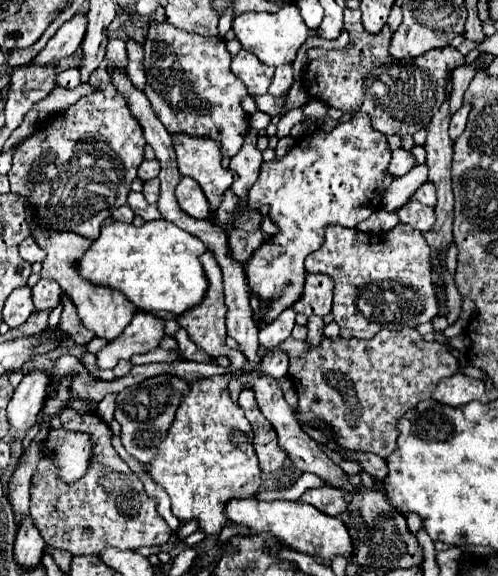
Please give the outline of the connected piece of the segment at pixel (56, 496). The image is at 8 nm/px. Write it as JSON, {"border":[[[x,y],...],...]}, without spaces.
{"border":[[[71,410],[61,412],[61,422],[65,430],[91,434],[91,442],[95,442],[95,462],[75,484],[59,482],[55,464],[49,458],[37,464],[31,478],[31,516],[45,544],[67,550],[73,556],[99,554],[99,550],[111,546],[137,550],[141,546],[165,544],[171,536],[171,528],[159,516],[157,500],[145,494],[143,482],[119,460],[119,454],[111,446],[109,426],[97,414],[83,414],[83,418],[79,418],[79,414],[71,414]]]}

